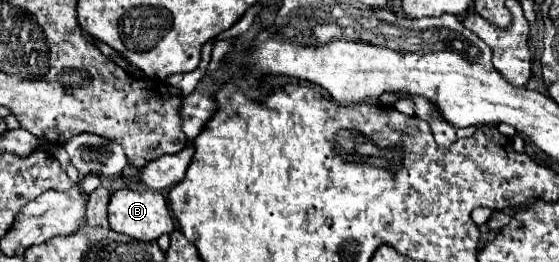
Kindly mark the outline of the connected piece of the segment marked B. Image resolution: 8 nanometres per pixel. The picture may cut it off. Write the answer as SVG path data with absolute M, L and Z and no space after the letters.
M118 190L110 196L110 204L108 204L108 220L110 220L110 228L126 234L134 240L140 242L154 242L158 240L162 234L172 234L174 232L174 220L170 216L170 210L166 206L166 200L162 194L152 192L152 190Z

